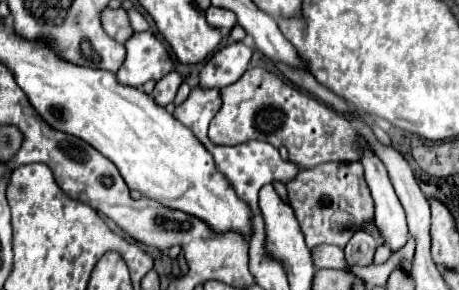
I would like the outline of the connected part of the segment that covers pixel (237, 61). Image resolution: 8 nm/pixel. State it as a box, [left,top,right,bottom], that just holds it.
[199,41,253,89]

